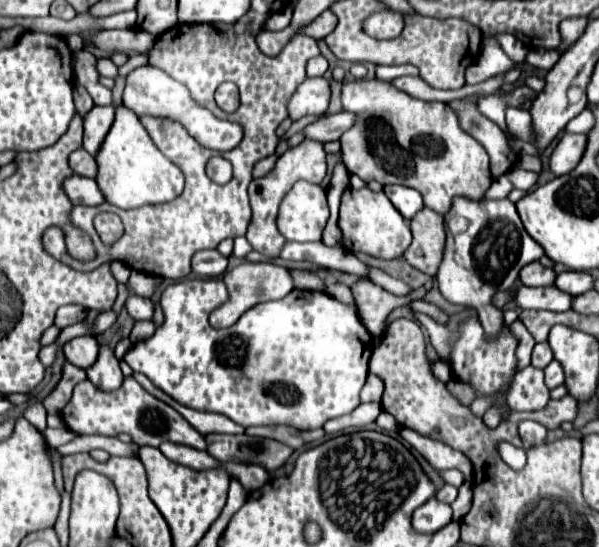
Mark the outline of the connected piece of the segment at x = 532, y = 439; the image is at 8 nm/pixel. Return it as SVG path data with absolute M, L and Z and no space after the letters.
M524 420L524 422L520 422L518 430L520 430L520 438L524 440L524 448L540 446L540 444L544 444L544 442L546 442L548 428L544 428L544 426L542 426L542 424L538 424L538 422Z

